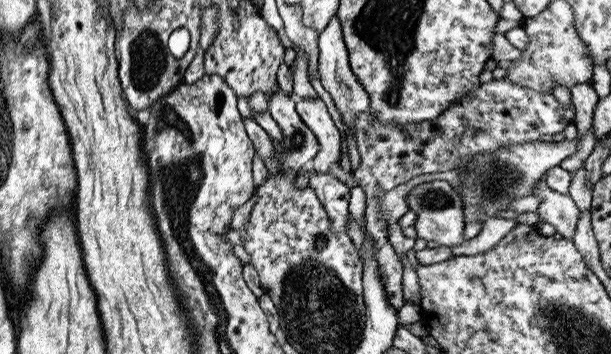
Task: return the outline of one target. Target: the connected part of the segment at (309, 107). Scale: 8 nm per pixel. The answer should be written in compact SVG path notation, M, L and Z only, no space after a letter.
M294 97L294 101L296 101L296 113L306 123L306 127L316 135L318 145L320 145L320 153L312 159L312 169L314 169L314 173L330 175L330 169L340 167L342 137L334 125L330 113L326 111L326 105L320 99Z

